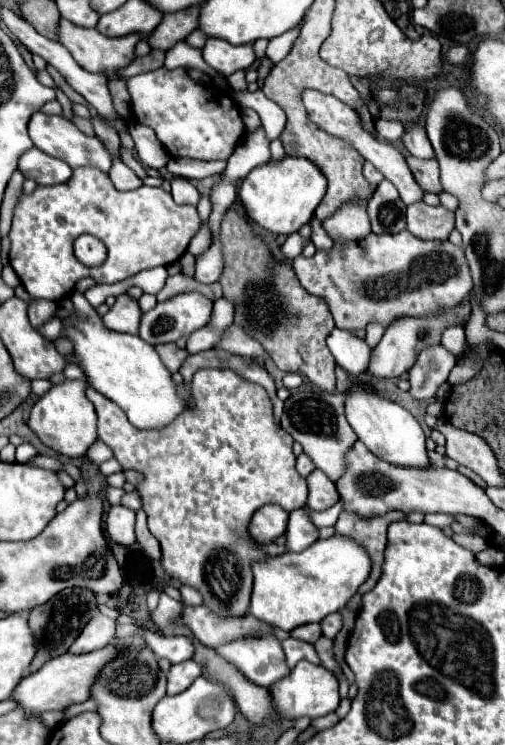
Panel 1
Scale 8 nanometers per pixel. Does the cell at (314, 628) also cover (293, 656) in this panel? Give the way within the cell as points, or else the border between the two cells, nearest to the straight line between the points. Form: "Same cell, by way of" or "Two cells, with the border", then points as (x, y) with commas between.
Two cells, with the border (290, 636), (294, 639), (299, 639), (300, 641), (307, 641), (308, 643), (313, 644)

